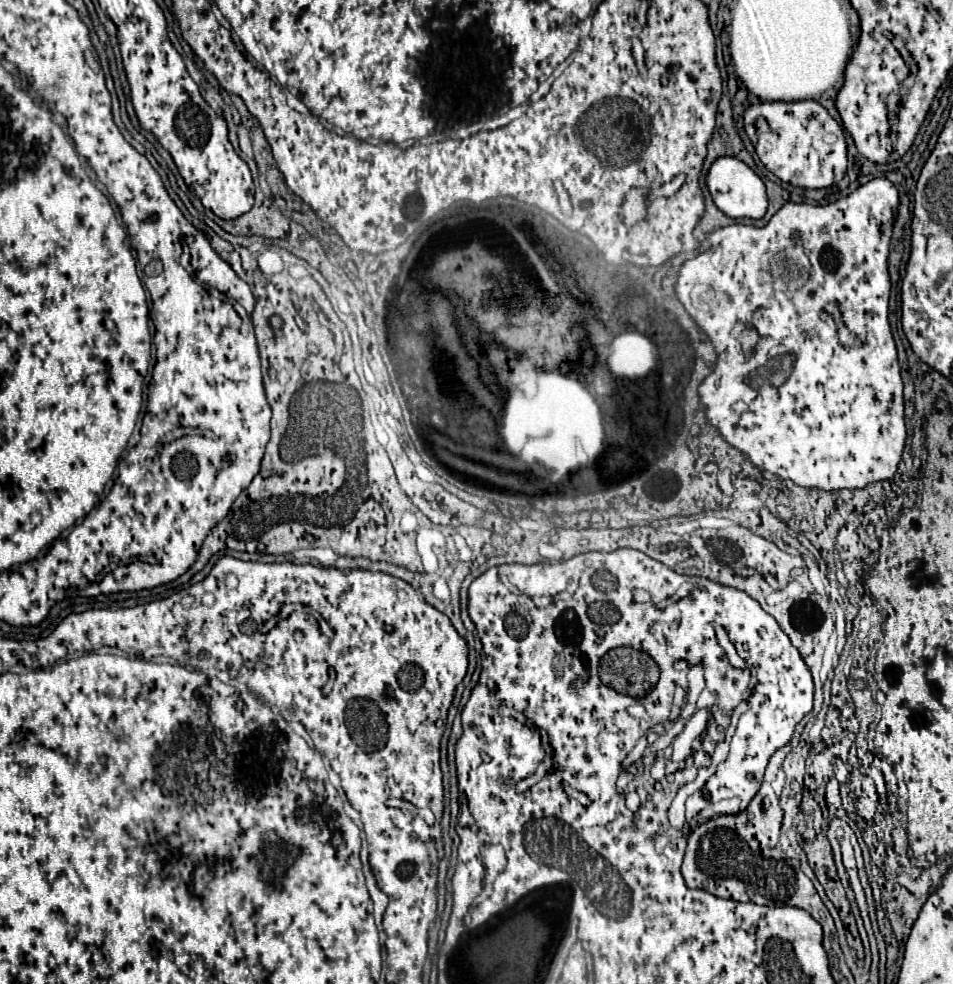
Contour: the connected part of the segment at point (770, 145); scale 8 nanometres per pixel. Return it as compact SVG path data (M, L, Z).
M764 101L748 105L744 109L744 131L756 147L764 167L784 183L820 189L840 181L846 173L848 161L842 127L816 101Z

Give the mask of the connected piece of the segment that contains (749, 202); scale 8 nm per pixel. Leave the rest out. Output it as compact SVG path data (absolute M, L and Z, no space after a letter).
M718 157L706 175L706 185L708 191L712 195L712 201L716 203L716 207L720 211L724 211L728 217L732 219L742 219L742 217L750 217L750 219L760 219L766 213L768 207L768 199L766 199L766 189L762 179L740 159L736 157Z

